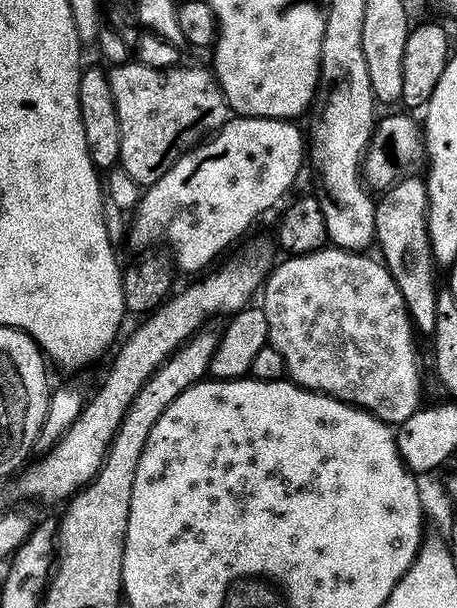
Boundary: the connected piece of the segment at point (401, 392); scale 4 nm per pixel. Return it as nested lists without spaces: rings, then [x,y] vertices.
[[[327,245],[321,251],[283,258],[283,263],[279,267],[277,264],[266,277],[266,282],[260,291],[260,306],[264,317],[268,317],[269,346],[274,347],[284,357],[286,375],[290,382],[297,383],[299,387],[309,391],[319,391],[325,395],[343,399],[346,403],[353,403],[356,407],[370,411],[377,419],[383,419],[384,422],[391,425],[397,425],[408,421],[408,417],[412,417],[412,413],[416,413],[419,407],[423,406],[422,367],[418,364],[418,347],[414,344],[416,333],[412,328],[410,315],[406,311],[404,297],[400,293],[396,281],[390,276],[385,262],[379,261],[377,258],[375,258],[376,260],[369,259],[368,256],[369,254],[366,253],[344,251],[341,247]]]

